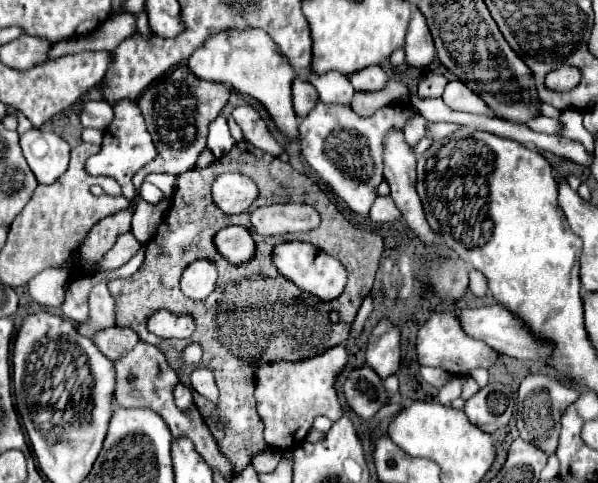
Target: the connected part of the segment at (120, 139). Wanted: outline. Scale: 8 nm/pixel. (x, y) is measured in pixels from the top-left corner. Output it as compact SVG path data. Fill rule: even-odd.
M121 100L121 102L117 102L117 106L113 106L113 110L115 110L115 120L105 130L101 152L91 156L85 162L85 170L91 176L111 176L111 178L115 178L121 184L123 196L127 200L133 200L135 188L133 188L131 180L145 164L149 164L157 156L157 148L151 140L151 134L147 132L147 126L145 126L145 120L143 120L143 114L141 114L137 102Z

